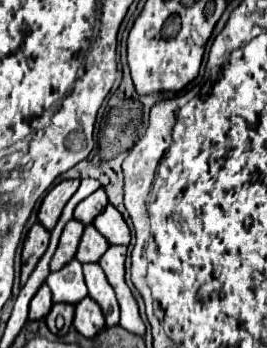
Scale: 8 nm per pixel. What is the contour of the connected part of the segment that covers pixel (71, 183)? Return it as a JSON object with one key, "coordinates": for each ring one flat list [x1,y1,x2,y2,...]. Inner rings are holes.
{"coordinates":[[65,179,61,181,59,185,55,185,47,197,43,199,41,203,41,209,39,209,39,221,51,231,55,225,57,225,57,219,65,207,65,203,73,197,73,193,77,191,79,187,79,179]]}

